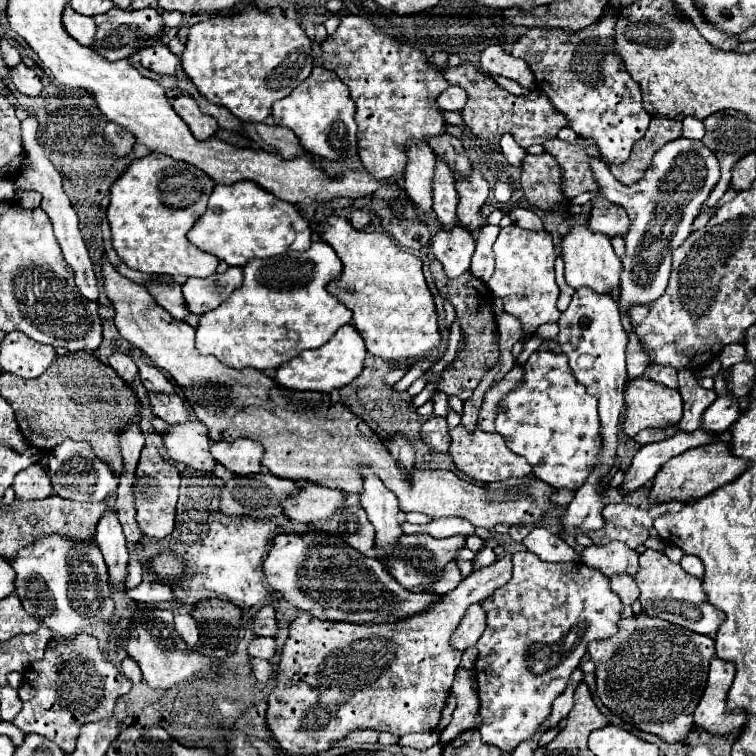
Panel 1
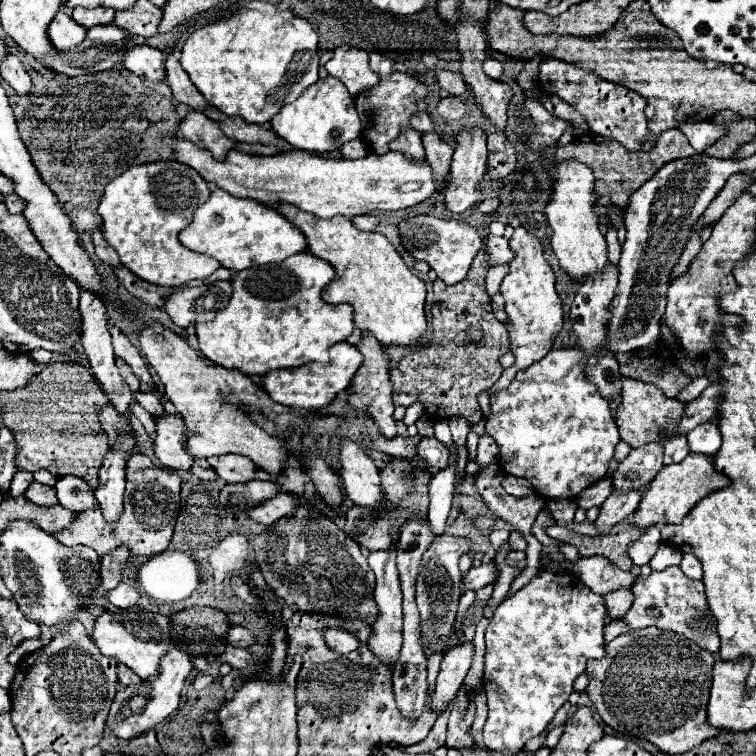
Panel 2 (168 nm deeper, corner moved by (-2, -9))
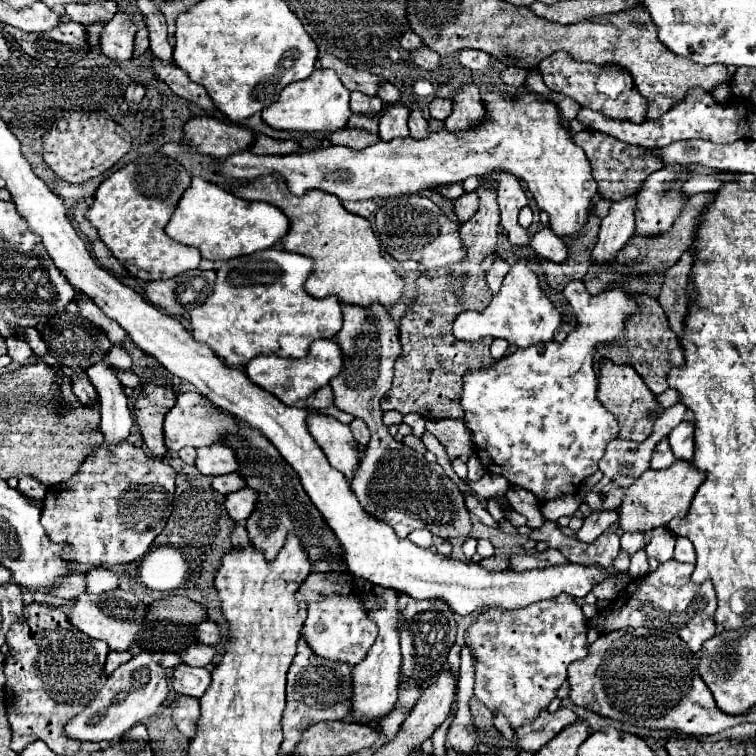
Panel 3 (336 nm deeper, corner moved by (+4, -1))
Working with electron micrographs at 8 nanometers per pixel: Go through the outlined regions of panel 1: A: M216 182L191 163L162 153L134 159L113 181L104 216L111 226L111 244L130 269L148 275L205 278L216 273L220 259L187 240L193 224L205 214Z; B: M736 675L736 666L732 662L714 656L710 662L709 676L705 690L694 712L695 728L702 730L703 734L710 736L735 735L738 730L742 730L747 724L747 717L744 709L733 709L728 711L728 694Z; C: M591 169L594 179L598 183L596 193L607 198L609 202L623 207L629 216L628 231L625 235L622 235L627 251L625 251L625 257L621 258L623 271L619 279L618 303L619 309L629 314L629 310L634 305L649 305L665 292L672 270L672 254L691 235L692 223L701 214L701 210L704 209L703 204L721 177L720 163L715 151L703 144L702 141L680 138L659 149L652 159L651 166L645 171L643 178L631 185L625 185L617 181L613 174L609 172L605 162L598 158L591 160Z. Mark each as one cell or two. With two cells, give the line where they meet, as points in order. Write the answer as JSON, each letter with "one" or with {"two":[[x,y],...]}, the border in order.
{"A":"one","B":"one","C":"one"}

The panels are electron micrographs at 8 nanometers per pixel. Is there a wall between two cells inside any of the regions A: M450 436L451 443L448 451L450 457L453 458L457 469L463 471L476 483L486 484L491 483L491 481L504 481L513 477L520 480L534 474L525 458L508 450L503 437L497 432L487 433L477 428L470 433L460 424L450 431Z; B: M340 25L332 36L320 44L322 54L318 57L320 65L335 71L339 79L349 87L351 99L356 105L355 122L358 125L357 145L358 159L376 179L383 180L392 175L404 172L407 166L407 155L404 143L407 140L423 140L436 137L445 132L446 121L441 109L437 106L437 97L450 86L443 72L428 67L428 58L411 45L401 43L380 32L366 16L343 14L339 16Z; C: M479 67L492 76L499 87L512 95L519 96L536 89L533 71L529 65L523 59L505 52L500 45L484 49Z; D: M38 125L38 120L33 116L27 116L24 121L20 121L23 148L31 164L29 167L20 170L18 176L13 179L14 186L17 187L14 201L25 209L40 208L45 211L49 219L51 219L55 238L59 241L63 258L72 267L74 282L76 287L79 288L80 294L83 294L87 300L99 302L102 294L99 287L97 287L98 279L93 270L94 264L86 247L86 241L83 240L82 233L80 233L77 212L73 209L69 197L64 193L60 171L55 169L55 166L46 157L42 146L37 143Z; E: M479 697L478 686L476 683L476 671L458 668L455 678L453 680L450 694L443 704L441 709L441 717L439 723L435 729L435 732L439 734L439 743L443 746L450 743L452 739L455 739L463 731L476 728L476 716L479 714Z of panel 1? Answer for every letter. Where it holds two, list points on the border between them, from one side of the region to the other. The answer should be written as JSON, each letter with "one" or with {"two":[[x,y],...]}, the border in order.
{"A":"one","B":"one","C":{"two":[[492,76],[494,74],[506,76],[521,86],[530,89]]},"D":{"two":[[17,189],[37,191],[41,195],[40,207]]},"E":{"two":[[450,694],[455,699],[455,705],[449,722],[439,734]]}}

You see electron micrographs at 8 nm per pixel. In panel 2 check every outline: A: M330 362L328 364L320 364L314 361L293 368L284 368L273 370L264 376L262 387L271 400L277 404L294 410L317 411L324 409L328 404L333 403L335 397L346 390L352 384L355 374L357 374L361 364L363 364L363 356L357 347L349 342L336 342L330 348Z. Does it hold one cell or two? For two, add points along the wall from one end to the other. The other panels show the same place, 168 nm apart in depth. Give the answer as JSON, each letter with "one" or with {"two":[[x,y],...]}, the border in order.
{"A":"one"}

